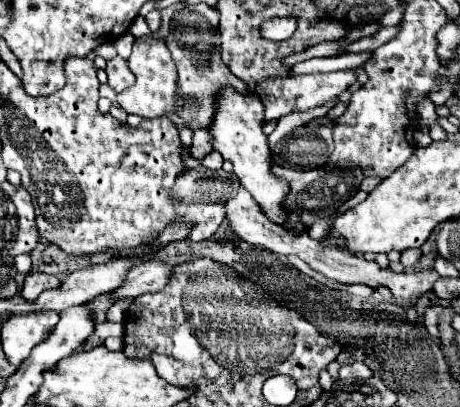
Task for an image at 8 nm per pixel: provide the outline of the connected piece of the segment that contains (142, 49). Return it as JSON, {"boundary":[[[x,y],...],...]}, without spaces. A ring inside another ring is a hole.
{"boundary":[[[144,35],[136,39],[134,51],[128,57],[128,67],[136,75],[134,87],[124,89],[118,95],[118,105],[126,113],[140,115],[144,119],[154,119],[154,117],[164,117],[176,113],[176,107],[184,103],[180,85],[178,85],[178,75],[176,75],[176,65],[172,61],[172,55],[164,43],[164,39],[156,39],[152,35]]]}

